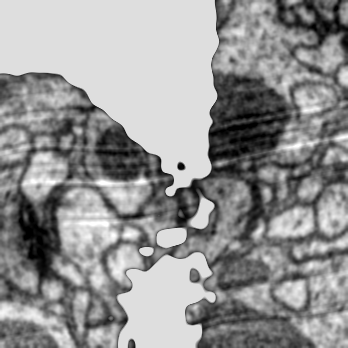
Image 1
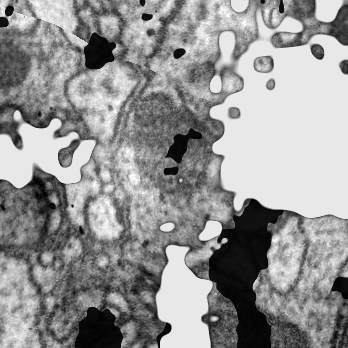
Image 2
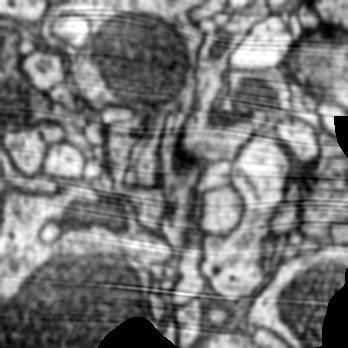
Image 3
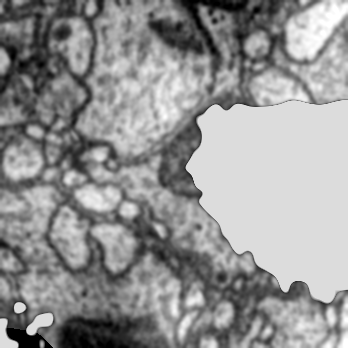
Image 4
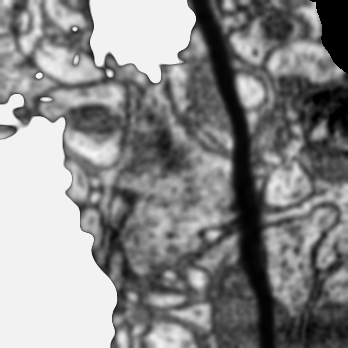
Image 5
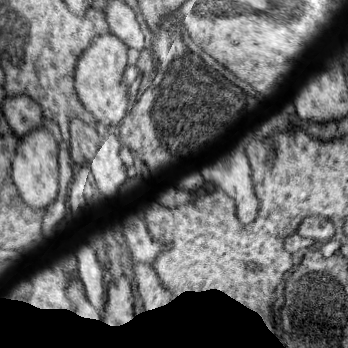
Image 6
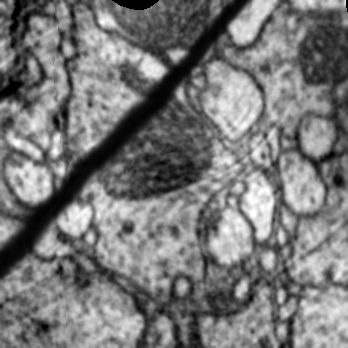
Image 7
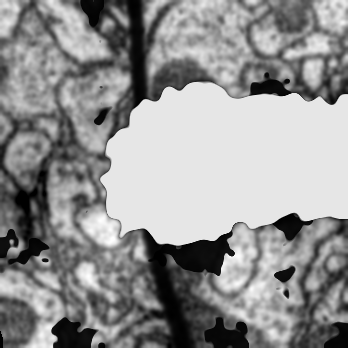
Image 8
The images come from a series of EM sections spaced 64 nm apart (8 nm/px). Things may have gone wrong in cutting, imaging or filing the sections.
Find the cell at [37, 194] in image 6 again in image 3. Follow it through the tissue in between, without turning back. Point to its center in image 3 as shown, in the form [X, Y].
[296, 135]

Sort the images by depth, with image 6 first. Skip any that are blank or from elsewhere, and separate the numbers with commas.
6, 7, 4, 2, 8, 5, 1, 3

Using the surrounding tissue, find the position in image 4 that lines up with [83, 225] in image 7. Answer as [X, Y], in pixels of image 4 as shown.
[113, 203]

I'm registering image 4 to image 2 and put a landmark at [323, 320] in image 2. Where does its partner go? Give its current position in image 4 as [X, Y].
[33, 294]

